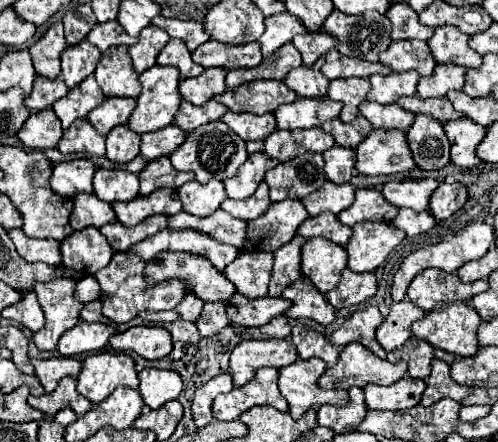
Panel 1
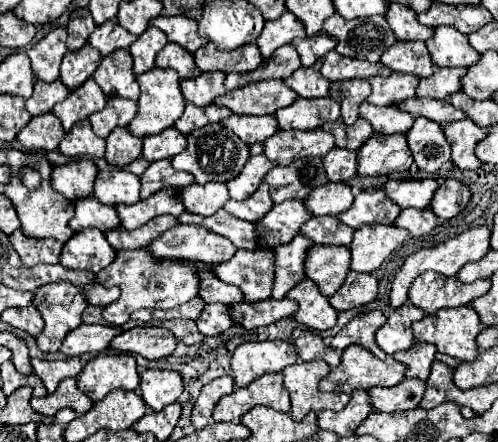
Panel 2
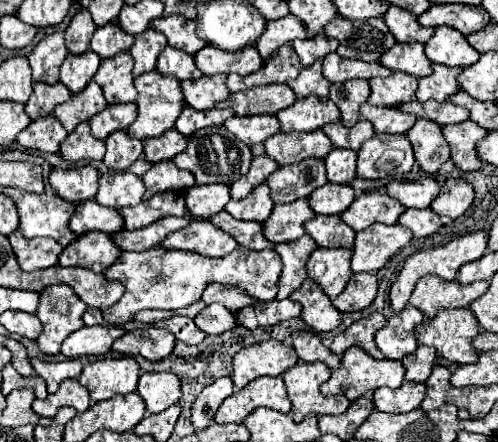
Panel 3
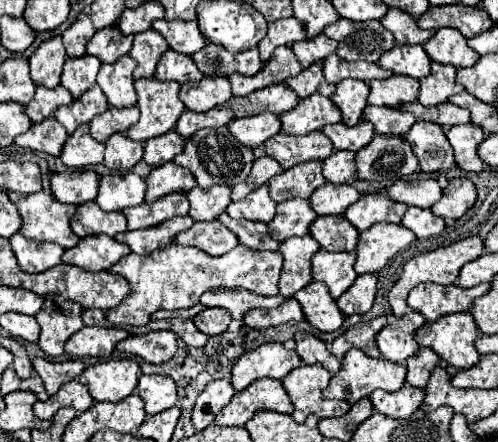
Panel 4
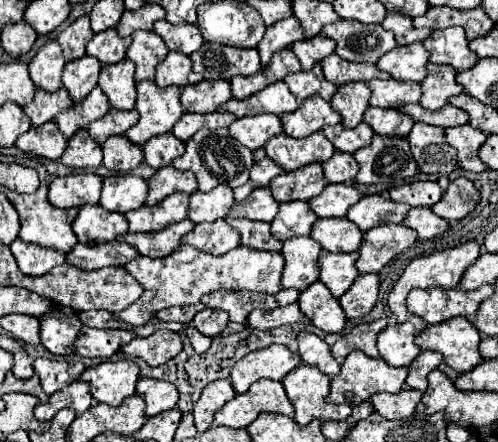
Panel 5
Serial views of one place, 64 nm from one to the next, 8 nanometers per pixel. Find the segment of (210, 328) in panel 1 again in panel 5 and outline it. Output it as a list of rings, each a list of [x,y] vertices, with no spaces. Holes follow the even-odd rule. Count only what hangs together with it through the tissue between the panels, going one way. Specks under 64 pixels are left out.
[[[202,310],[194,316],[194,326],[204,334],[204,336],[220,336],[224,332],[224,328],[228,326],[228,312],[224,310]]]

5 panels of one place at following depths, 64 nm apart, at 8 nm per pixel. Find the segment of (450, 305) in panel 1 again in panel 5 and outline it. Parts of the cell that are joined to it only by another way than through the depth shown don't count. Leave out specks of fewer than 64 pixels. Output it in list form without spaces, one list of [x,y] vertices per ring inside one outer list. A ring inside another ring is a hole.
[[[464,316],[426,326],[424,332],[416,336],[416,344],[422,350],[440,352],[444,362],[456,372],[468,372],[482,362],[478,352],[480,332]]]

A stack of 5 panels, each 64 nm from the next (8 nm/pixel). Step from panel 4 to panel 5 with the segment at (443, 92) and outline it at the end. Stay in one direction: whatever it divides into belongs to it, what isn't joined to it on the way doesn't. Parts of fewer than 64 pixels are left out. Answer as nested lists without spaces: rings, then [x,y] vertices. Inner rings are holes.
[[[428,64],[428,76],[422,80],[420,104],[428,110],[442,108],[450,96],[462,94],[464,88],[454,80],[456,70],[452,66]]]

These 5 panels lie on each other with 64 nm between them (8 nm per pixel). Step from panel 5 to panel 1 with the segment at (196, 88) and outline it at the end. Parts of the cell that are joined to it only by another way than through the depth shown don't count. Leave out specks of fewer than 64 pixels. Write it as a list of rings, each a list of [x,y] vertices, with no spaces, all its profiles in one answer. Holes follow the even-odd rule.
[[[206,68],[196,78],[182,78],[180,80],[180,94],[184,100],[192,104],[204,104],[212,96],[226,90],[224,84],[224,68]]]

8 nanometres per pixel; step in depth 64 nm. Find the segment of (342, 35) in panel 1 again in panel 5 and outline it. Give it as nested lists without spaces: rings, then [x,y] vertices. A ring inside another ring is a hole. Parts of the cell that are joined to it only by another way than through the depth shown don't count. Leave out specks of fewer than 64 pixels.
[[[338,20],[322,28],[322,32],[336,40],[336,54],[348,62],[376,64],[382,54],[396,46],[392,32],[380,24],[362,24],[356,20]]]

